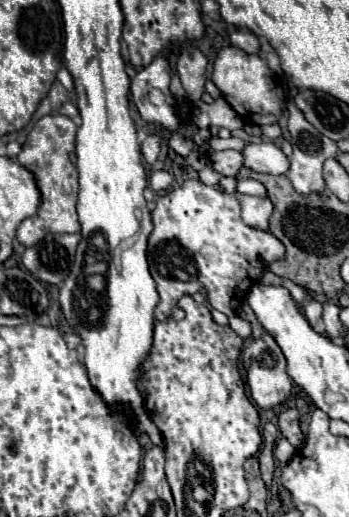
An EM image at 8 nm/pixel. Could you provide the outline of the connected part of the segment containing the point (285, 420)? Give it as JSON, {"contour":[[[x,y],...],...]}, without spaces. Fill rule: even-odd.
{"contour":[[[288,407],[286,411],[280,413],[278,417],[278,429],[280,433],[298,449],[304,443],[304,435],[300,431],[300,415],[296,411],[296,407]]]}

